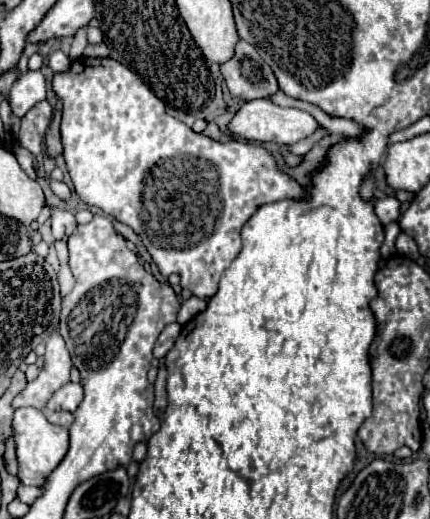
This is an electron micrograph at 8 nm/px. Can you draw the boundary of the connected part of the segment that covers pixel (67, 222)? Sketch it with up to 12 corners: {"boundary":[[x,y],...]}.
{"boundary":[[51,209],[53,237],[67,239],[77,221],[71,211]]}

